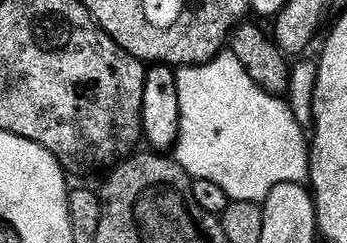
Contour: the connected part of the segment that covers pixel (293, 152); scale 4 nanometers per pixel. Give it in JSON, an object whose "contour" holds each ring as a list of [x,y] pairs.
{"contour":[[[228,52],[216,54],[210,62],[197,66],[183,66],[177,70],[177,91],[179,92],[179,132],[171,147],[172,157],[187,173],[190,179],[206,178],[219,184],[229,200],[262,203],[275,188],[284,182],[304,183],[309,176],[309,147],[307,134],[301,131],[295,115],[289,111],[284,97],[259,88],[251,76]]]}

